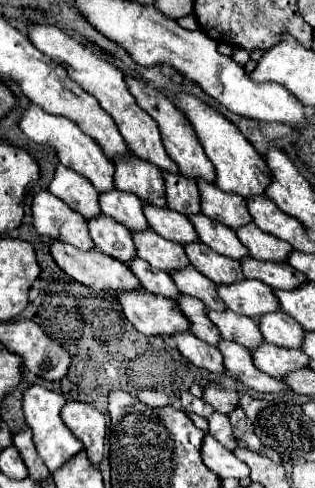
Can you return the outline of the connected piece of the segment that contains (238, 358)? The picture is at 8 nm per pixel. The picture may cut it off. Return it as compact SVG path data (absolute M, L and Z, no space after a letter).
M220 339L218 349L224 355L224 367L246 387L260 393L276 393L288 389L282 381L268 377L266 373L260 373L260 369L252 365L252 355L244 345L238 345L236 341Z

